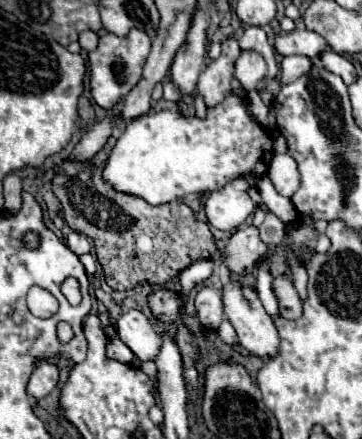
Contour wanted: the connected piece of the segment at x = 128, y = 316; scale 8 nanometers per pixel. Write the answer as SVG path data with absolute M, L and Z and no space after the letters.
M139 310L125 312L117 322L117 332L119 338L133 350L133 354L141 362L155 360L163 344L161 334L153 328L151 320Z

